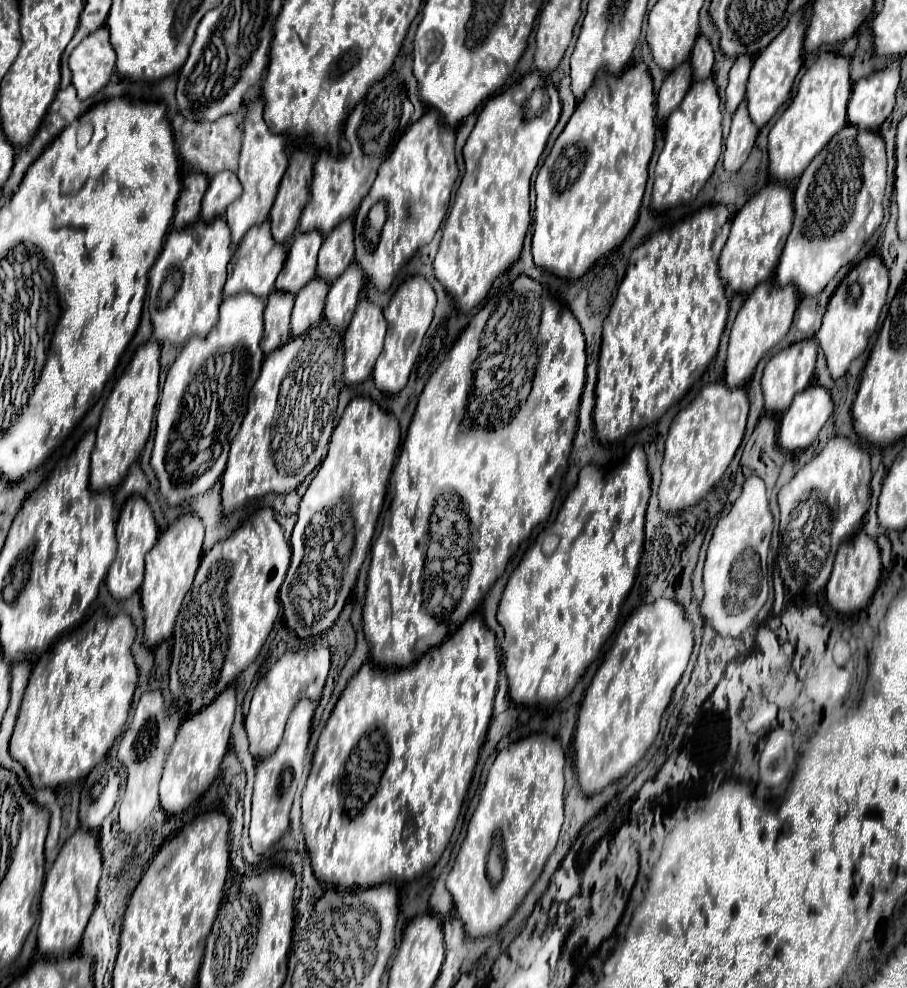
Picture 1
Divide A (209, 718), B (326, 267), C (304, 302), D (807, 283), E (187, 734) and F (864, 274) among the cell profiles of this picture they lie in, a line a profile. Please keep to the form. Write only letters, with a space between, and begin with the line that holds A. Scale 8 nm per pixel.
A E
B
C
D
F

